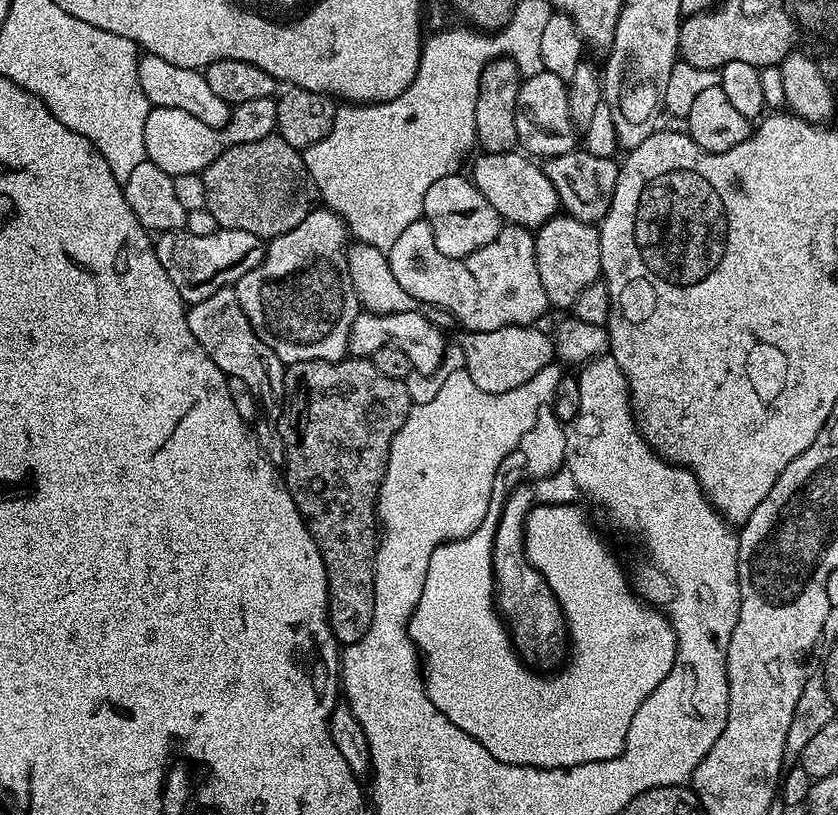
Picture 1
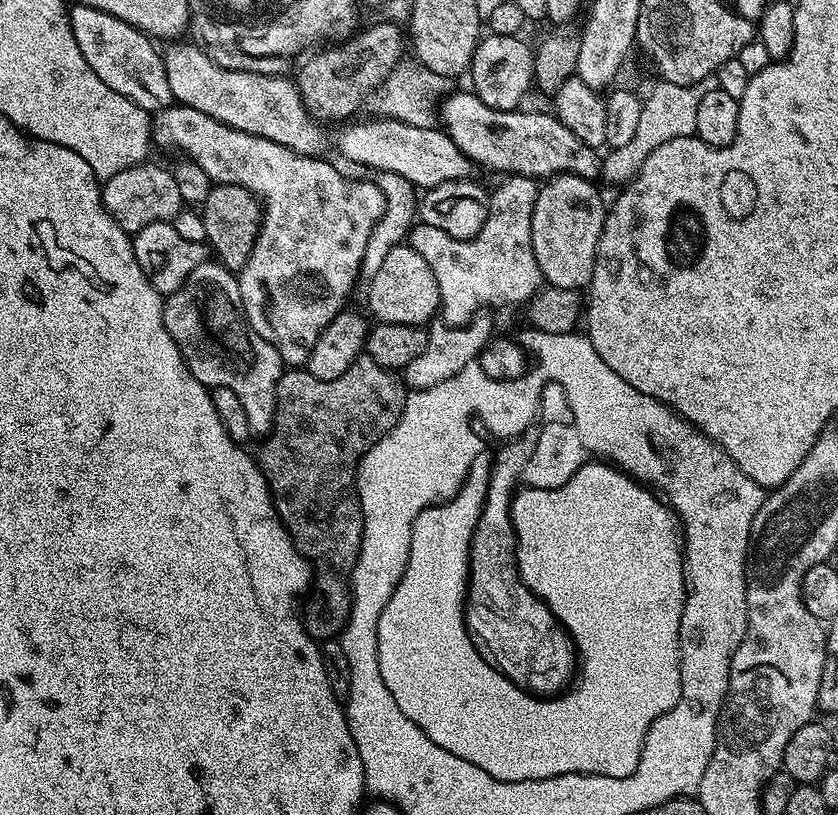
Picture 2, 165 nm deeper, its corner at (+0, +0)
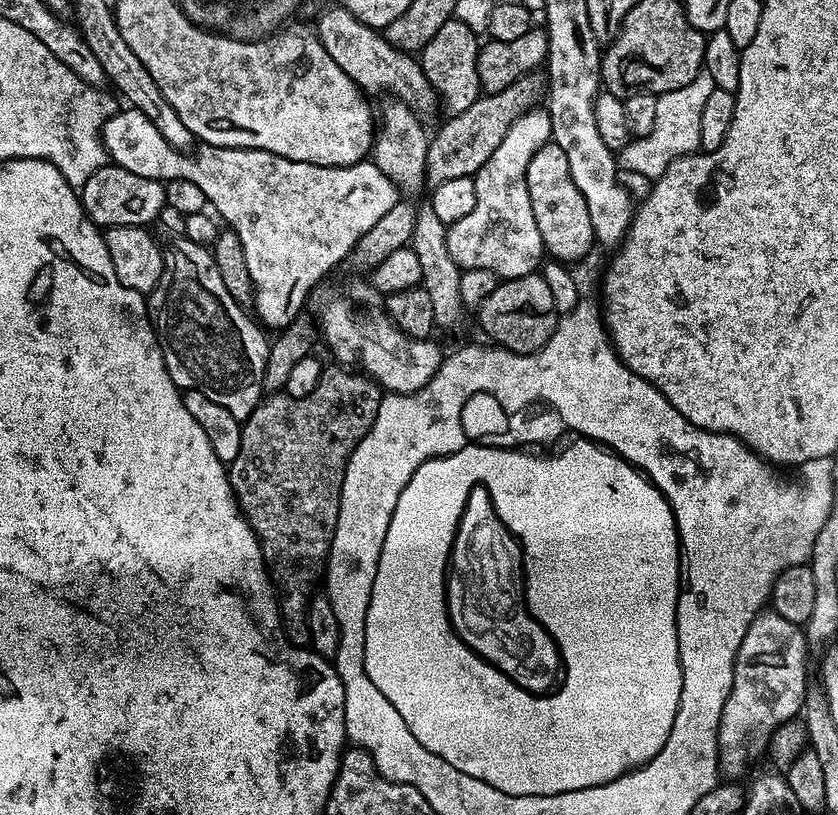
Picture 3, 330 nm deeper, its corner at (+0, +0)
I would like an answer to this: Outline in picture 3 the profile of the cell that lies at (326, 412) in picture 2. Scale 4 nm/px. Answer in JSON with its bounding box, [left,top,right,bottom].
[228,366,382,646]

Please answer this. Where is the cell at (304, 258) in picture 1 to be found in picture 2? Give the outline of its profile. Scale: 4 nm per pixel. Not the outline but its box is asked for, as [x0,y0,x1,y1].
[151,103,384,366]

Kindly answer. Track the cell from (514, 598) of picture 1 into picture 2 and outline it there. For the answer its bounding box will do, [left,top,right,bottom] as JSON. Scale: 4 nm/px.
[462,515,580,702]

